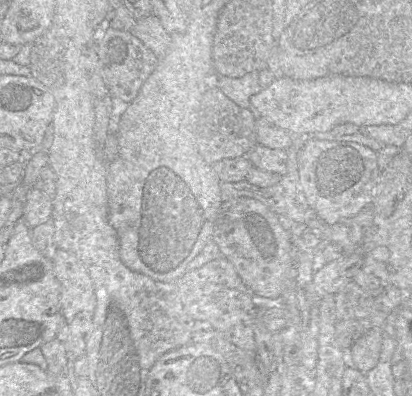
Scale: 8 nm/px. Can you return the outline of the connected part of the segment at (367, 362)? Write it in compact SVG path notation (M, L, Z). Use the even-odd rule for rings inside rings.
M382 328L370 329L352 345L349 351L345 351L345 368L354 366L365 374L373 369L379 361L382 341Z

